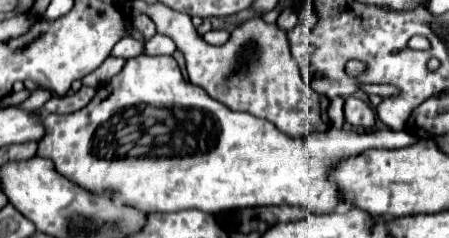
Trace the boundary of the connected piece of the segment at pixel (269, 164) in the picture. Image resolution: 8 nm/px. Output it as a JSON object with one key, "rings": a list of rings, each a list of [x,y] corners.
{"rings":[[[138,55],[128,59],[120,75],[98,87],[86,107],[68,115],[48,113],[44,127],[48,127],[48,135],[38,143],[38,155],[52,159],[60,175],[66,175],[80,189],[110,193],[112,201],[144,213],[200,209],[214,215],[260,205],[300,205],[310,213],[332,213],[338,205],[338,191],[328,181],[328,171],[338,161],[360,155],[366,149],[400,149],[416,143],[416,135],[408,131],[346,131],[334,127],[304,139],[292,139],[272,123],[248,113],[234,113],[200,87],[186,83],[178,63],[168,55]]]}

